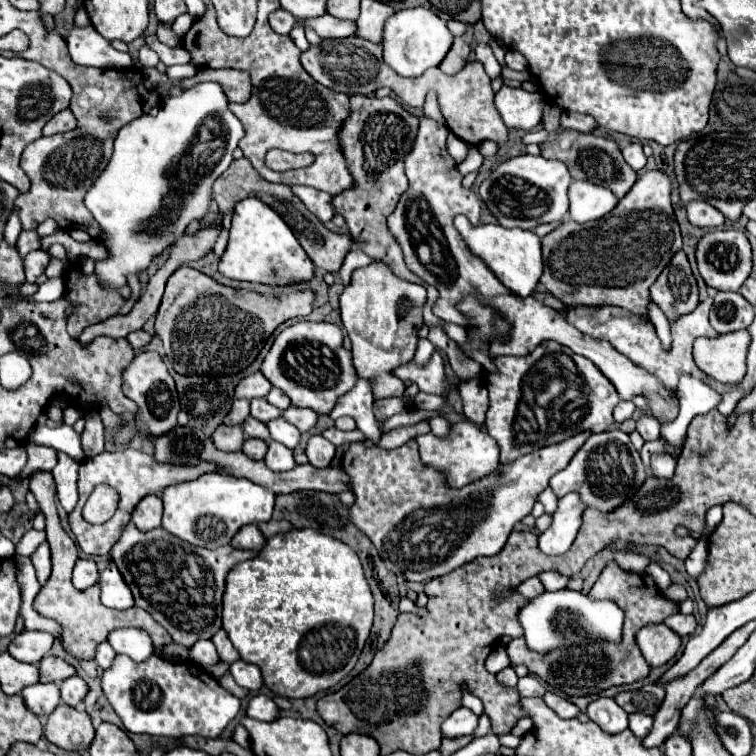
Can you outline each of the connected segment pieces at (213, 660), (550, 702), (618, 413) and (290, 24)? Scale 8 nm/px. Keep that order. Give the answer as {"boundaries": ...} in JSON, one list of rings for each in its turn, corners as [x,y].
{"boundaries":[[[[198,640],[198,644],[194,644],[194,648],[190,648],[190,662],[196,662],[198,666],[212,666],[218,664],[218,652],[212,644],[212,640]]],[[[546,692],[544,694],[544,704],[548,708],[552,708],[560,718],[576,718],[580,714],[578,706],[574,706],[570,700],[566,700],[562,696],[556,696],[552,692]]],[[[620,402],[616,408],[614,408],[614,420],[616,422],[624,422],[632,416],[632,412],[636,410],[636,406],[632,402]]],[[[278,8],[278,10],[274,10],[270,14],[270,28],[274,32],[278,32],[278,34],[290,34],[290,30],[294,28],[294,24],[296,24],[294,16],[290,16],[290,12],[286,12],[282,8]]]]}

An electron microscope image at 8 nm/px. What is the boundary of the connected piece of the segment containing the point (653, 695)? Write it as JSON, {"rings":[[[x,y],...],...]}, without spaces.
{"rings":[[[646,684],[634,692],[620,692],[616,696],[616,704],[620,704],[628,714],[642,712],[654,716],[664,700],[664,688],[660,684]]]}

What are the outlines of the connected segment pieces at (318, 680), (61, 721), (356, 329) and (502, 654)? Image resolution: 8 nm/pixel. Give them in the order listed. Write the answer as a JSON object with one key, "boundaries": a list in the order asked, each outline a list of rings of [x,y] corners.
{"boundaries":[[[[292,528],[284,534],[274,534],[272,538],[268,538],[262,546],[262,550],[248,562],[240,562],[236,564],[228,576],[226,576],[226,590],[224,590],[224,610],[222,610],[222,624],[224,630],[228,632],[234,648],[240,652],[244,662],[256,664],[262,670],[264,676],[264,684],[278,696],[286,696],[286,698],[308,698],[314,696],[316,692],[328,690],[334,684],[338,684],[354,666],[356,660],[364,648],[364,642],[370,634],[372,628],[372,618],[374,618],[374,598],[368,586],[368,580],[364,576],[362,564],[358,560],[358,554],[344,542],[338,542],[336,538],[330,538],[326,534],[320,534],[312,528]]],[[[60,702],[58,708],[48,716],[44,736],[62,750],[86,750],[94,740],[94,726],[86,712]]],[[[374,262],[352,272],[350,284],[340,296],[342,324],[352,342],[352,366],[358,378],[372,382],[374,400],[384,400],[404,394],[404,384],[394,376],[394,368],[408,364],[414,358],[418,330],[422,328],[422,306],[426,288],[396,278],[384,262]]],[[[496,648],[486,660],[486,670],[492,674],[498,674],[500,668],[506,668],[506,666],[510,666],[510,658],[506,654],[506,648]]]]}

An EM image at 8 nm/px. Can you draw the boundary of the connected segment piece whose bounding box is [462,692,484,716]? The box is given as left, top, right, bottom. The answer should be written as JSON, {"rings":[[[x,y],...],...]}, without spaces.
{"rings":[[[464,692],[464,696],[462,696],[462,706],[466,706],[468,710],[472,710],[476,716],[480,716],[480,714],[484,712],[482,702],[480,702],[476,696],[470,696],[468,692]]]}

